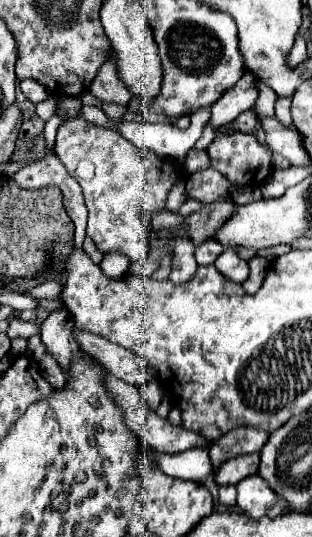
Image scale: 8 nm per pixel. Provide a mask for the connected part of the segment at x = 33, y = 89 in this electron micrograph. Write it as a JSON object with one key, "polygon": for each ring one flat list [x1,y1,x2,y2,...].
{"polygon":[[22,80,22,82,20,82,20,90,22,90,22,94,24,94,30,102,34,102,34,104,38,104,38,102,42,102,42,100,48,98,46,88,42,88,42,84,36,82,36,80]]}

